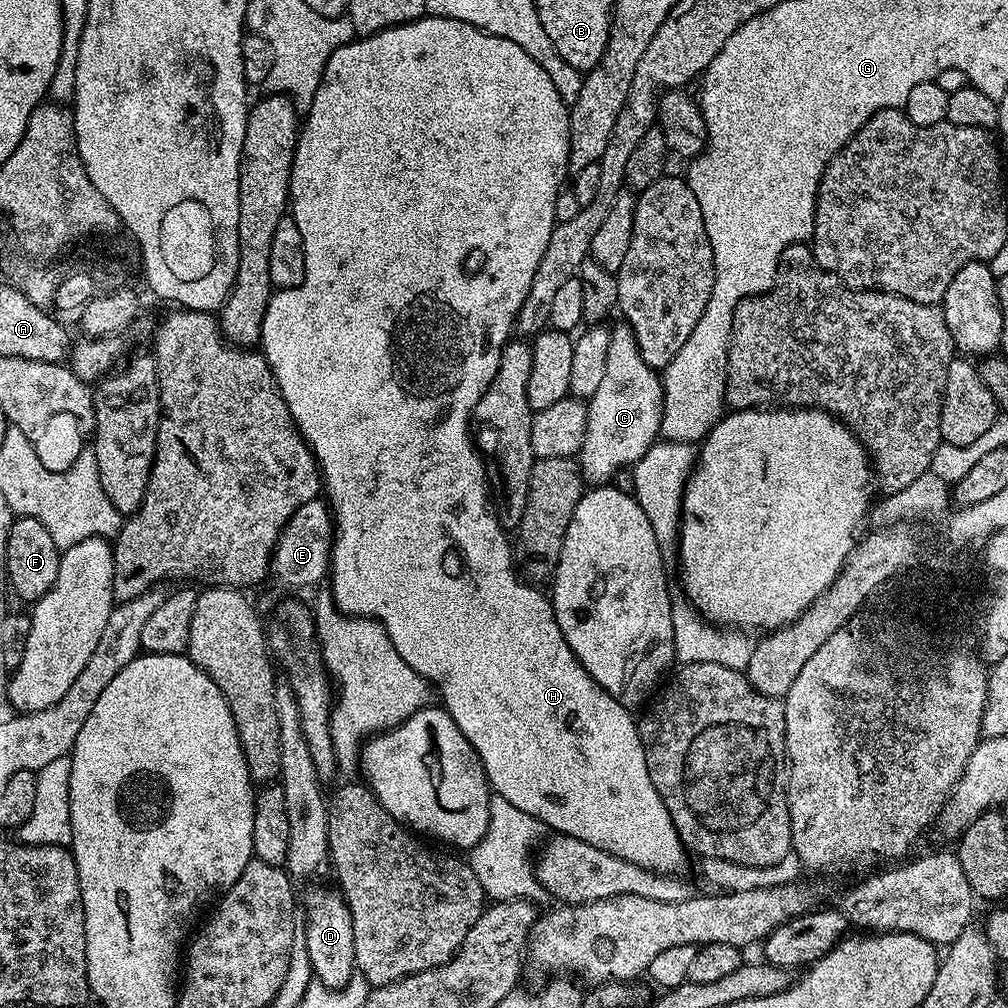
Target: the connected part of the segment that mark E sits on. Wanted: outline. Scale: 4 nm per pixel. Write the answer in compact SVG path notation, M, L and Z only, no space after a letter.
M317 498L298 506L286 522L276 551L272 556L271 571L284 584L292 588L308 588L327 577L332 563L332 542L334 539L334 517L331 507L323 499Z

